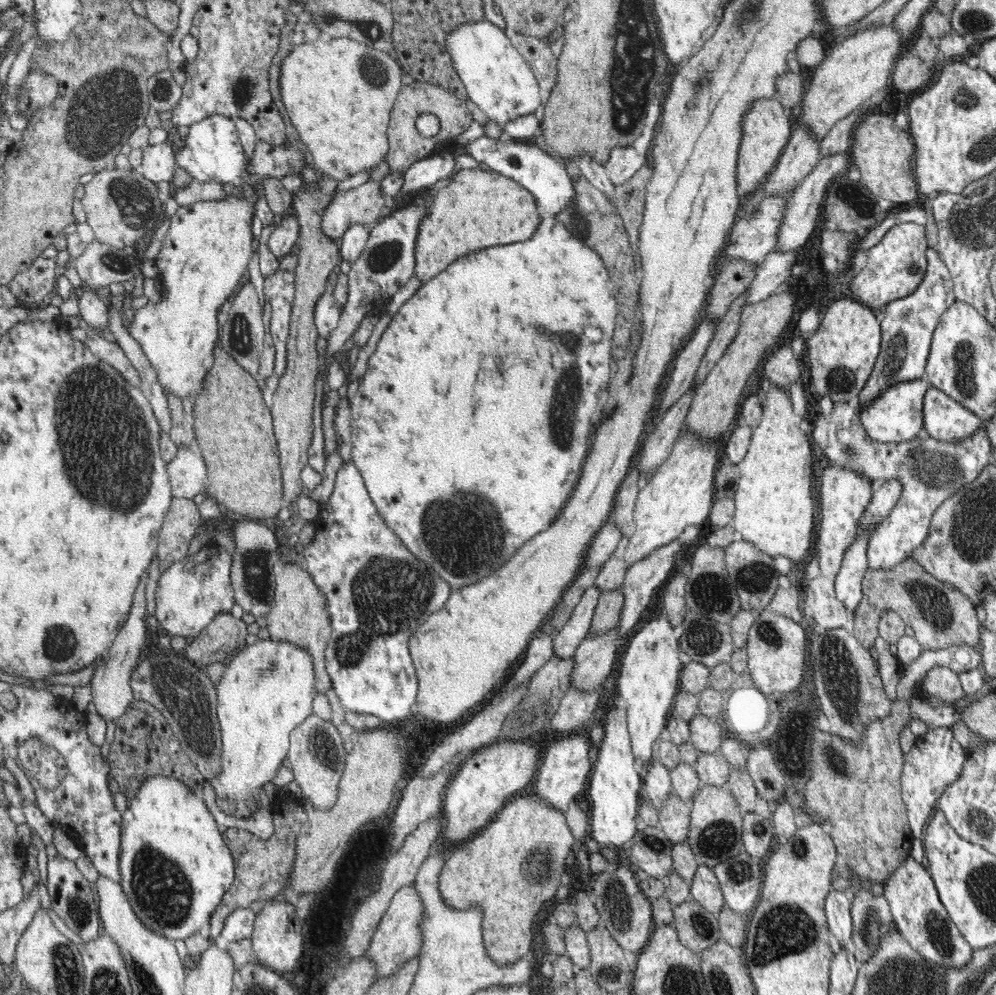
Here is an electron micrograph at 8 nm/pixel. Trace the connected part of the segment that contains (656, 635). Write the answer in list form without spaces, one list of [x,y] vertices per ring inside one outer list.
[[[656,614],[627,644],[621,656],[617,690],[626,702],[626,724],[630,733],[631,749],[640,769],[656,759],[656,746],[666,728],[670,708],[680,689],[682,662],[678,653],[679,640],[675,627],[668,623],[666,614]]]

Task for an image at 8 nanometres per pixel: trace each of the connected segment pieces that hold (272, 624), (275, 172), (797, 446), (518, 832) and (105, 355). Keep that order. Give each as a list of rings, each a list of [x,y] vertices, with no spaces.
[[[286,558],[284,564],[278,564],[274,570],[274,577],[276,577],[276,588],[274,588],[274,606],[267,616],[267,629],[269,638],[272,640],[285,640],[286,642],[293,642],[296,646],[307,648],[307,652],[311,656],[314,676],[316,681],[316,692],[326,695],[326,690],[331,686],[330,677],[327,675],[325,669],[325,648],[327,640],[331,635],[330,615],[325,609],[325,598],[322,591],[316,586],[316,583],[311,579],[311,574],[307,571],[302,563],[296,563],[292,558],[292,562]]]
[[[257,139],[256,144],[254,144],[254,154],[253,161],[244,160],[244,167],[246,167],[246,171],[248,171],[248,184],[246,186],[242,186],[239,188],[243,191],[243,195],[239,198],[234,197],[234,195],[229,194],[229,199],[225,201],[215,201],[215,200],[206,200],[206,201],[198,201],[194,204],[188,206],[181,206],[177,209],[175,215],[171,218],[170,226],[164,236],[162,241],[160,252],[156,255],[153,263],[157,268],[157,276],[159,277],[159,282],[161,282],[162,289],[165,288],[165,295],[161,298],[161,300],[157,303],[152,303],[149,301],[145,304],[144,307],[139,308],[137,311],[133,313],[133,318],[130,320],[130,326],[128,326],[127,330],[130,333],[130,336],[134,338],[134,341],[140,345],[142,348],[142,353],[146,356],[146,359],[150,361],[150,364],[154,366],[154,371],[156,371],[156,375],[158,375],[157,379],[162,386],[163,391],[166,393],[172,393],[174,397],[180,397],[180,401],[190,400],[192,404],[201,396],[201,391],[204,389],[204,379],[209,374],[209,371],[213,368],[214,365],[214,348],[218,345],[217,341],[219,338],[219,330],[220,324],[218,324],[218,310],[222,308],[222,304],[228,301],[234,292],[238,291],[238,288],[243,284],[244,280],[248,277],[248,264],[250,264],[250,258],[252,258],[252,217],[255,210],[255,202],[256,202],[256,182],[263,182],[264,179],[268,179],[270,177],[280,179],[284,178],[287,174],[298,173],[301,174],[301,170],[303,166],[307,163],[307,160],[311,160],[311,156],[307,154],[307,150],[305,149],[305,145],[299,148],[297,143],[294,141],[289,141],[286,139],[284,144],[280,144],[280,146],[272,146],[267,142],[262,142]]]
[[[770,382],[768,388],[761,388],[758,396],[765,398],[763,403],[762,420],[760,424],[752,427],[748,454],[738,468],[742,470],[742,478],[738,480],[733,494],[735,513],[732,526],[737,537],[755,544],[766,556],[784,556],[796,563],[804,562],[810,558],[814,548],[814,512],[816,502],[812,496],[814,489],[814,474],[812,474],[812,451],[815,448],[807,431],[800,428],[804,417],[794,414],[790,396],[780,387]]]
[[[522,792],[510,798],[487,826],[467,841],[458,844],[444,862],[444,869],[439,877],[442,899],[456,909],[467,909],[474,905],[482,909],[484,946],[499,966],[514,964],[529,957],[533,951],[532,942],[536,934],[538,916],[544,910],[548,911],[551,904],[556,902],[556,892],[562,886],[561,876],[564,872],[568,873],[566,864],[572,854],[568,821],[564,813],[549,806],[546,801],[538,799],[536,795]]]
[[[88,330],[88,348],[99,360],[110,364],[116,369],[132,386],[138,388],[141,386],[141,378],[138,375],[138,371],[134,369],[134,366],[118,344],[108,342],[106,338],[94,333],[94,330]]]

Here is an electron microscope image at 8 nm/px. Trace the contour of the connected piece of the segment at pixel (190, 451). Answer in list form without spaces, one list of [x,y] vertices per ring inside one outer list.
[[[196,442],[192,446],[177,448],[175,458],[167,464],[167,474],[171,482],[173,498],[193,500],[200,493],[205,493],[207,469]]]

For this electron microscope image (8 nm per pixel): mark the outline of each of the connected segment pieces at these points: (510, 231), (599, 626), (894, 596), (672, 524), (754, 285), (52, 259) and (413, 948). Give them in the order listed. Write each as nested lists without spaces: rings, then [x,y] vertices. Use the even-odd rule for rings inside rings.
[[[460,169],[451,183],[433,196],[428,212],[419,222],[415,246],[415,276],[421,284],[438,276],[460,256],[512,242],[530,240],[541,217],[534,195],[515,180],[494,170]]]
[[[614,589],[601,592],[600,600],[596,604],[594,619],[586,637],[601,635],[616,627],[621,620],[622,606],[624,606],[624,591]]]
[[[914,558],[904,560],[890,570],[868,567],[862,580],[862,600],[853,617],[851,631],[860,644],[870,650],[878,638],[878,620],[884,611],[893,611],[912,628],[923,650],[940,650],[950,646],[976,646],[980,631],[978,616],[970,602],[957,588],[936,580]]]
[[[684,431],[683,435],[678,437],[666,458],[667,460],[656,468],[640,488],[640,494],[638,494],[636,506],[634,506],[634,514],[632,514],[634,515],[636,530],[628,536],[627,553],[624,554],[626,565],[632,566],[639,560],[646,558],[654,549],[666,546],[666,544],[676,540],[684,532],[686,526],[702,525],[704,520],[710,516],[710,508],[712,508],[712,502],[714,502],[715,472],[720,466],[719,456],[722,455],[723,446],[721,437],[713,443],[702,443],[698,439],[698,435],[692,433],[692,431]]]
[[[772,251],[756,266],[756,278],[750,282],[748,288],[742,292],[746,297],[744,306],[766,300],[769,296],[785,287],[792,272],[798,264],[798,251]]]
[[[50,243],[28,267],[28,270],[16,275],[7,287],[19,300],[20,307],[27,307],[29,303],[42,303],[53,296],[52,292],[57,291],[58,267],[56,266],[56,256],[58,250]]]
[[[406,886],[394,894],[394,898],[388,904],[388,910],[384,912],[384,916],[378,922],[376,932],[372,934],[372,940],[368,944],[369,948],[363,955],[364,958],[371,960],[377,967],[378,972],[374,972],[376,979],[392,974],[402,964],[406,964],[408,960],[412,960],[421,952],[422,933],[420,933],[420,922],[422,922],[422,914],[424,914],[422,899],[420,899],[420,895],[413,886]]]

